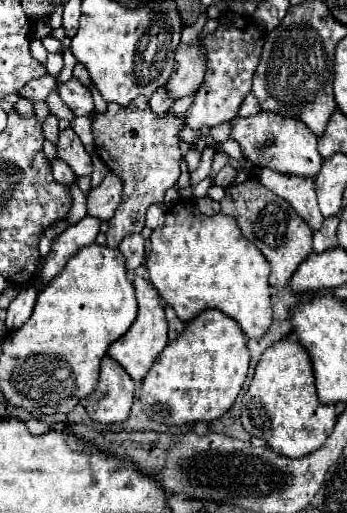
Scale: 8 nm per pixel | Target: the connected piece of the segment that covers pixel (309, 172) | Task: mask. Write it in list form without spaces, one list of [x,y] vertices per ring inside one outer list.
[[[258,112],[250,118],[234,118],[232,120],[234,130],[232,138],[242,146],[242,152],[246,158],[252,160],[256,166],[268,166],[282,174],[294,174],[294,176],[310,176],[314,178],[320,172],[322,158],[318,152],[318,140],[304,122],[296,118],[282,118],[274,112]]]

